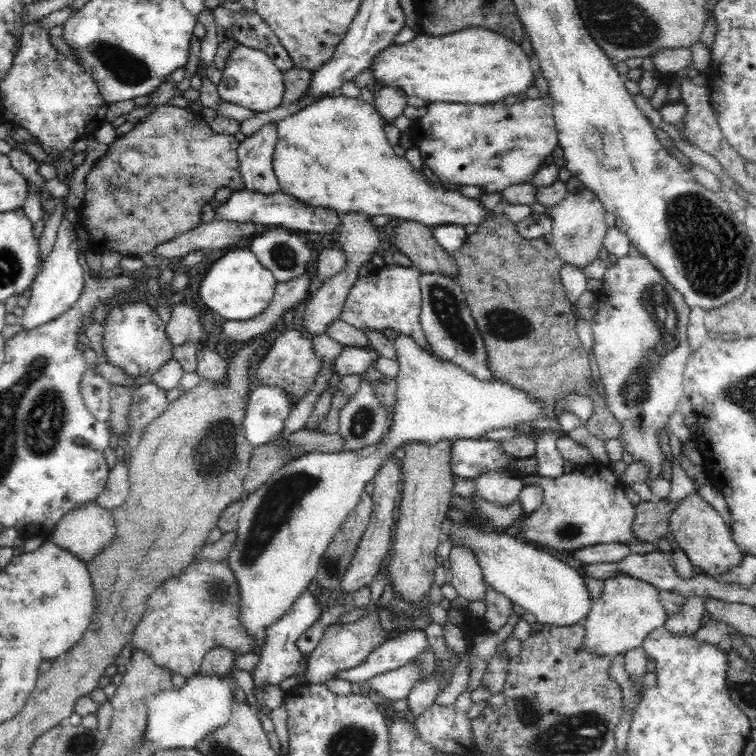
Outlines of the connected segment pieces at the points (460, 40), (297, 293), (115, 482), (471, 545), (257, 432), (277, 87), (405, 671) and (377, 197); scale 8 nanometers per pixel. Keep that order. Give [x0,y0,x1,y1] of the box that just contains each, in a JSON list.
[[368,28,536,104],[224,270,316,342],[96,464,130,510],[444,524,592,626],[244,386,292,448],[218,46,286,112],[368,662,422,704],[272,94,488,228]]

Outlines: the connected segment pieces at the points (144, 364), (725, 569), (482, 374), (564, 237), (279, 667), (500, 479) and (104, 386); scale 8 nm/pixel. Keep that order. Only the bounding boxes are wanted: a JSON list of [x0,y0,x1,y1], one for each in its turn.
[[104,304,172,376],[670,494,746,580],[420,274,494,380],[548,190,608,270],[250,588,320,690],[474,472,526,508],[80,368,112,424]]

